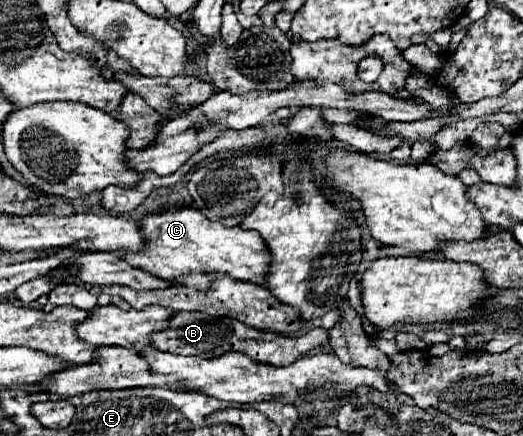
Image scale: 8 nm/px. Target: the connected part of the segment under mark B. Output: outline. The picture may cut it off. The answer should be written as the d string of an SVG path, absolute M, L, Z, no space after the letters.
M176 312L172 314L170 326L160 332L150 334L150 342L154 348L170 354L184 354L184 356L220 356L222 352L246 352L254 356L254 360L264 360L266 364L274 366L288 366L298 356L322 346L328 342L328 330L316 326L310 328L302 336L282 336L274 332L260 332L248 328L246 324L228 318L228 316L210 316L206 312Z

